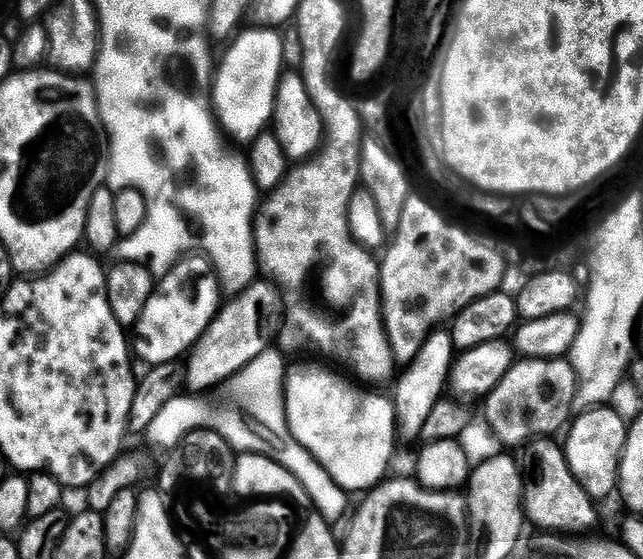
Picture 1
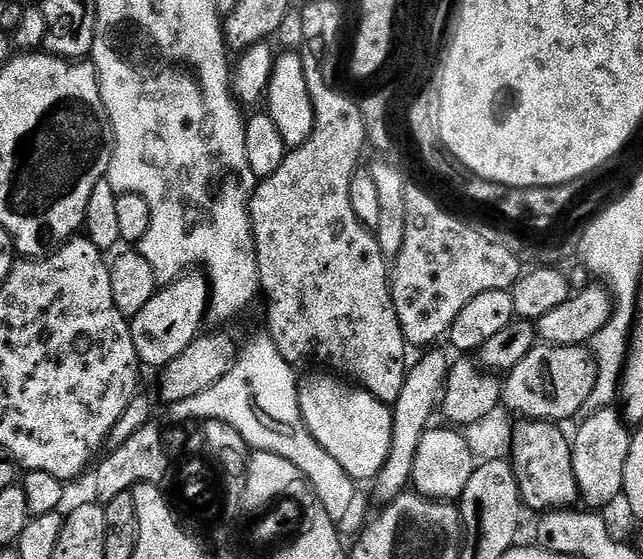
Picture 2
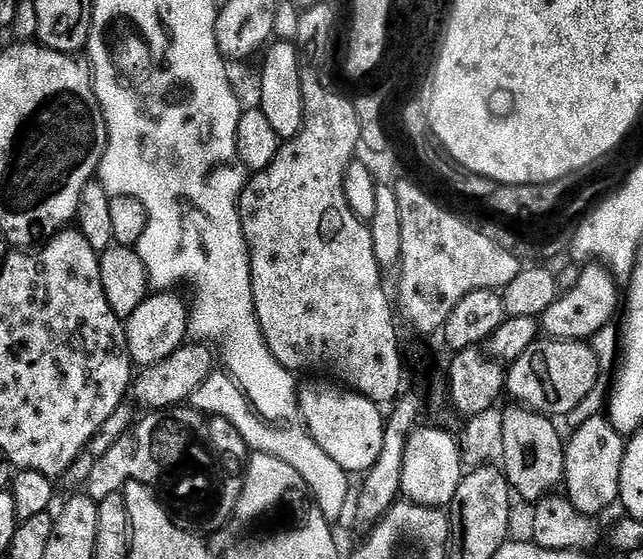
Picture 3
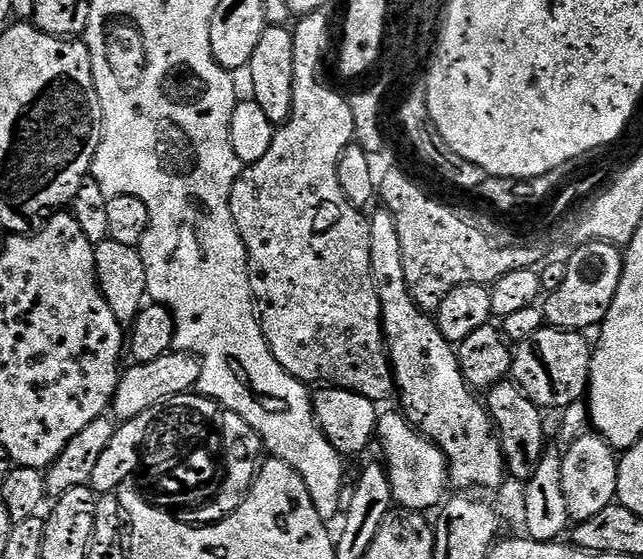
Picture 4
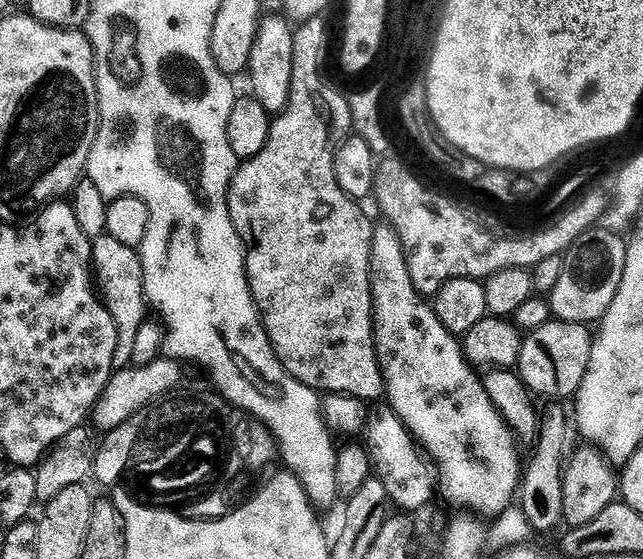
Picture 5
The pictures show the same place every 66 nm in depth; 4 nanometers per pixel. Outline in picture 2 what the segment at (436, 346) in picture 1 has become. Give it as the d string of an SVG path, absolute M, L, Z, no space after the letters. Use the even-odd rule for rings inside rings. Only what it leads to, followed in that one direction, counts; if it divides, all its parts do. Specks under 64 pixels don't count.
M436 350L427 351L424 358L411 365L404 377L398 402L391 409L392 437L390 438L390 448L386 454L384 465L371 485L371 488L373 487L372 496L377 500L377 505L389 504L391 500L396 500L409 491L414 454L418 448L418 442L433 423L432 415L435 412L437 415L438 403L443 393L443 383L448 377L450 360L442 353L432 351Z

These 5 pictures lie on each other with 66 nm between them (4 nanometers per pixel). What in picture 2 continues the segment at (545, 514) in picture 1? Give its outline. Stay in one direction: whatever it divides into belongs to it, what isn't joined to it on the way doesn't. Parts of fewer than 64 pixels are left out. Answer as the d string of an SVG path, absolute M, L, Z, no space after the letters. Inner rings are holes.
M520 420L513 425L510 463L514 470L515 481L518 482L520 499L527 509L537 512L567 509L573 507L579 501L578 486L572 468L571 441L559 428L561 427L557 423L545 420Z

